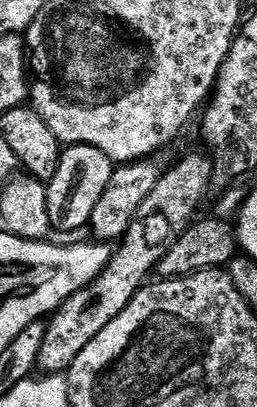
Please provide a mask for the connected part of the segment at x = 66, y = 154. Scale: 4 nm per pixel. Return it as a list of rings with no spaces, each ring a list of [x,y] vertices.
[[[67,146],[61,156],[61,164],[57,164],[57,176],[46,183],[52,231],[73,232],[87,226],[93,216],[93,208],[97,208],[97,200],[101,200],[101,192],[109,188],[114,171],[111,158],[99,148]]]

